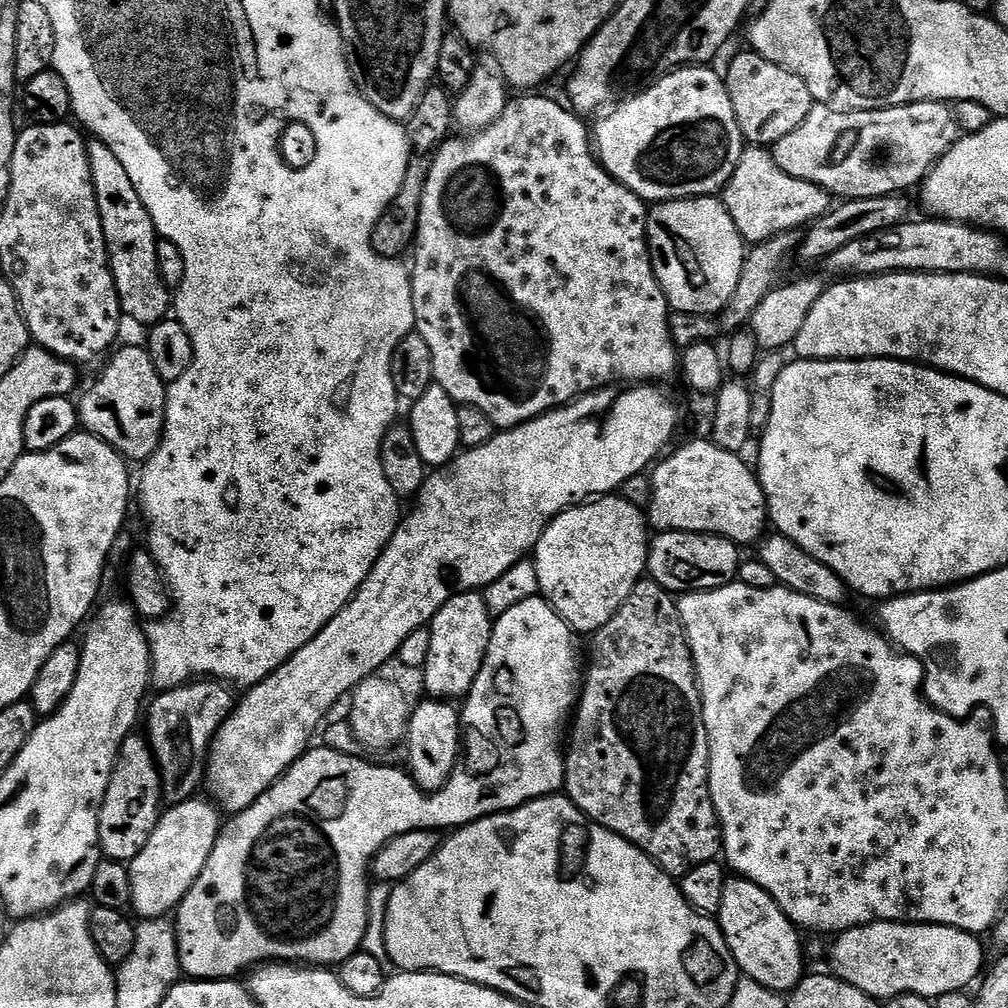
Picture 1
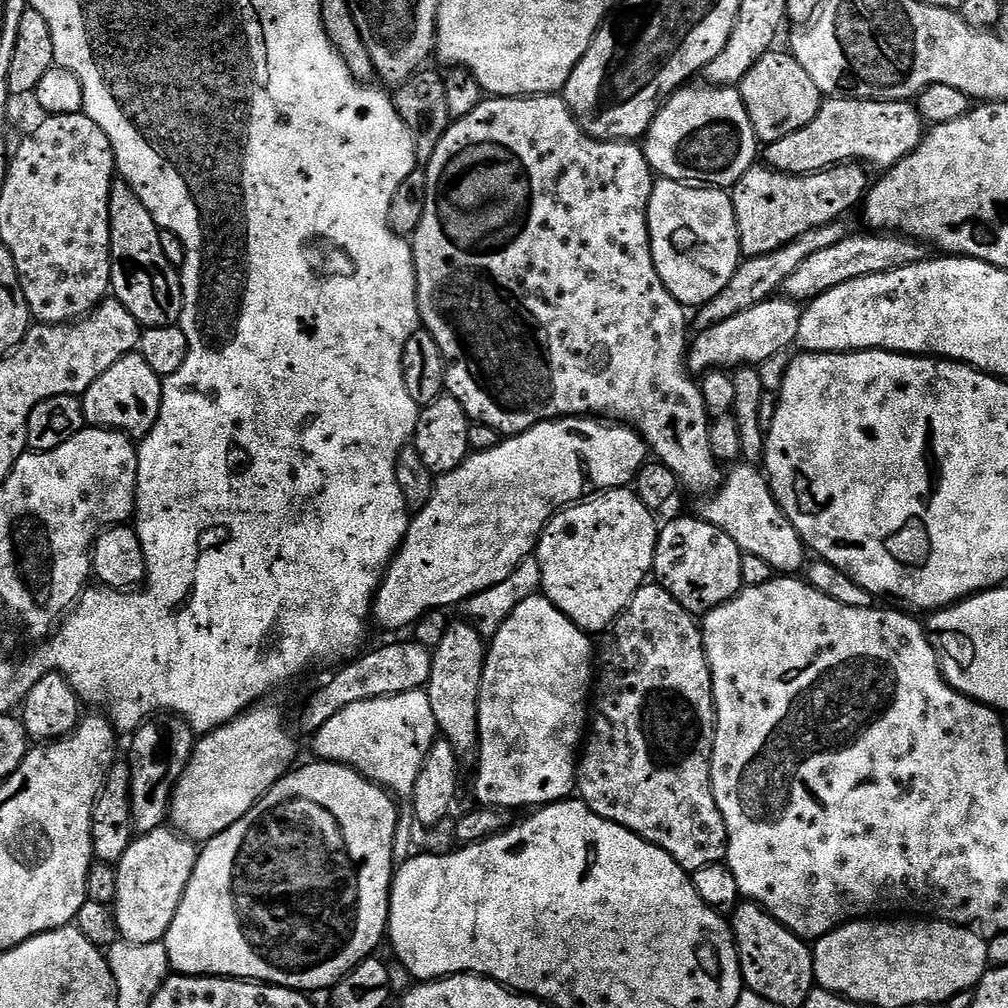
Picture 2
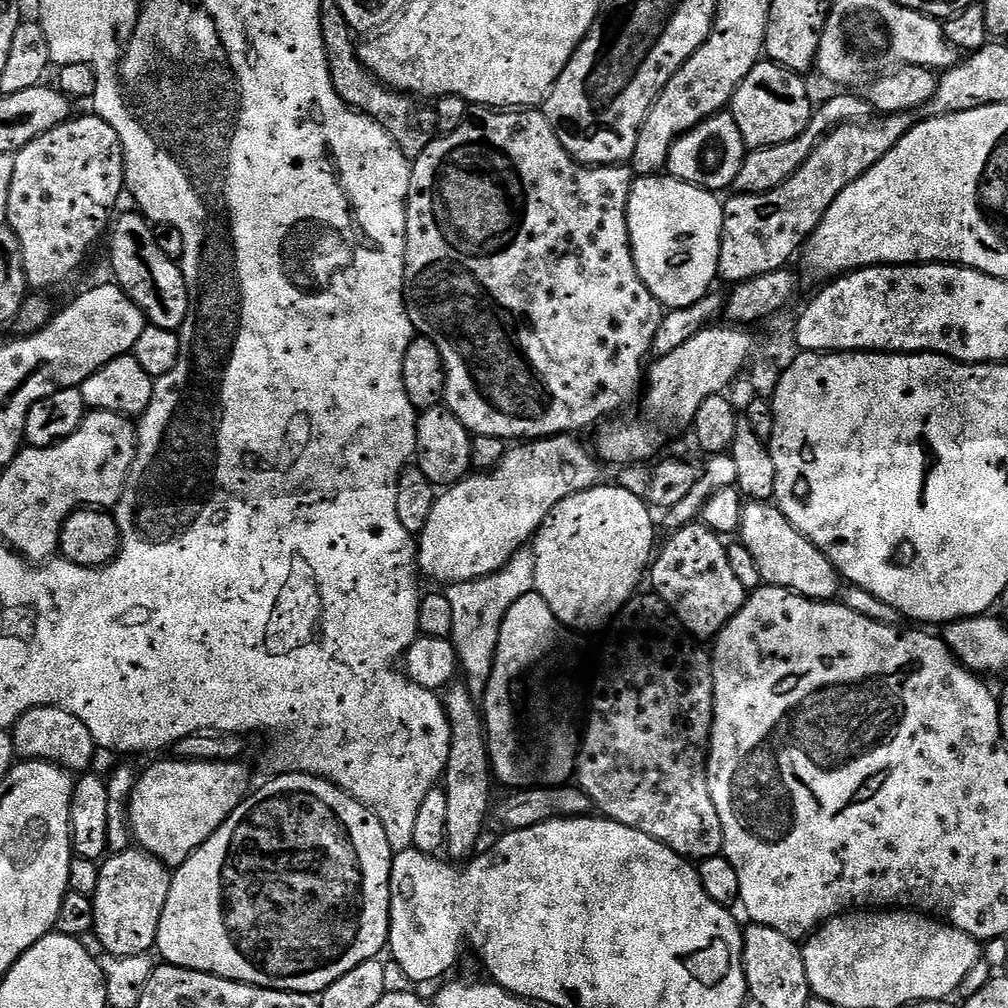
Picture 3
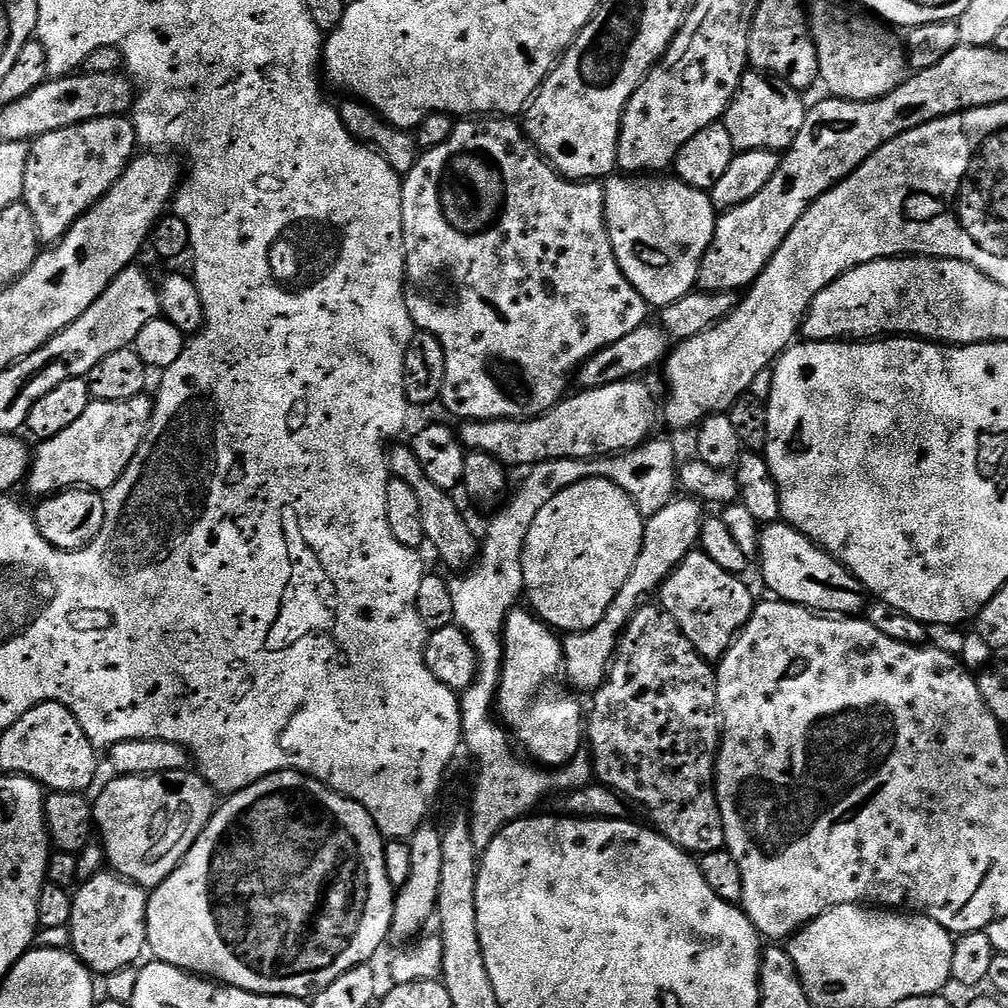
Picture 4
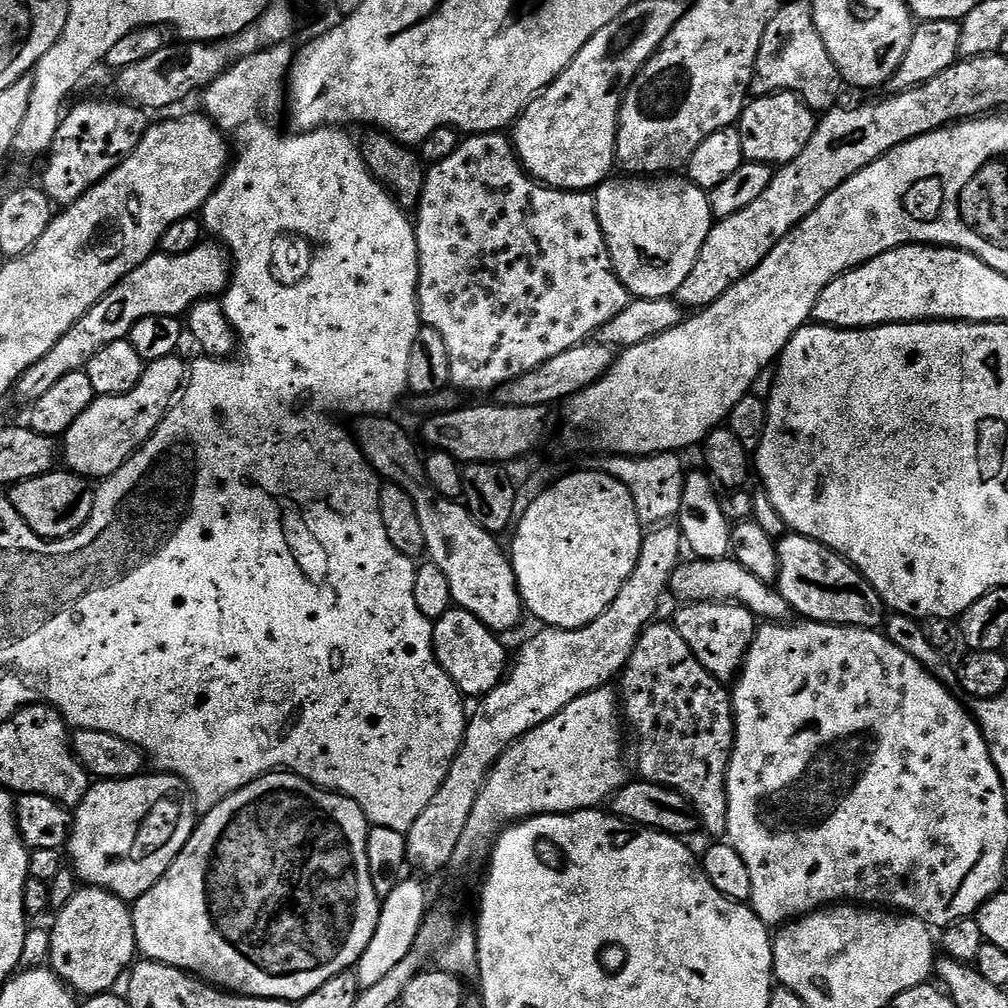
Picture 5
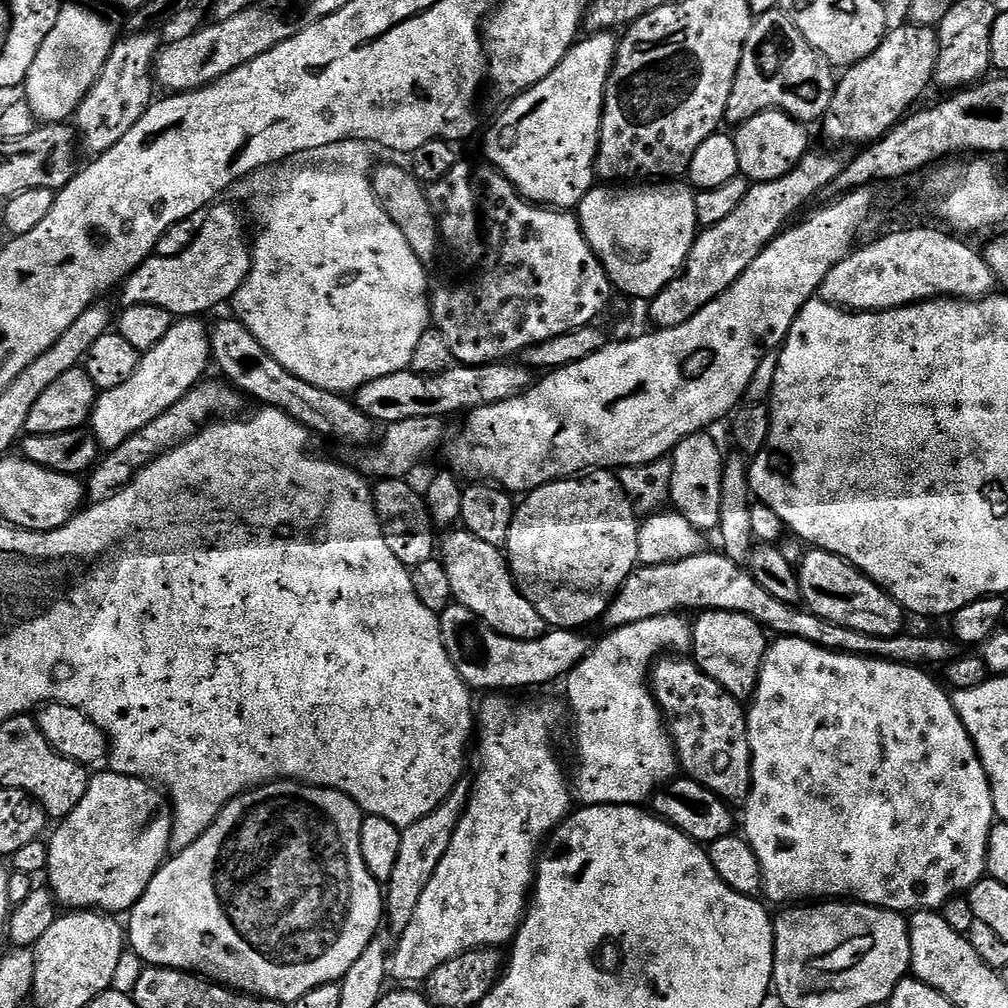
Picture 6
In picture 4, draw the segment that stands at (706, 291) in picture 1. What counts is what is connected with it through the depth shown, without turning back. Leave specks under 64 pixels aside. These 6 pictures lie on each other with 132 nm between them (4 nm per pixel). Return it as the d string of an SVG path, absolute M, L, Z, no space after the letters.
M613 174L602 184L604 217L620 269L634 290L638 290L638 294L657 309L678 302L678 298L697 287L700 263L714 238L718 219L717 209L712 207L712 197L707 191L692 188L679 178L660 179L664 178L656 174Z

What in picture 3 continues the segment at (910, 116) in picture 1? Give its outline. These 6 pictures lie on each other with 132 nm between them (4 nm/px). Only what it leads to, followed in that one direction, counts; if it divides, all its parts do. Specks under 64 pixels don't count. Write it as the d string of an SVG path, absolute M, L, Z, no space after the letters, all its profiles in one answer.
M832 96L824 105L817 107L812 114L812 120L808 124L808 129L802 134L798 134L798 138L794 138L790 142L782 142L774 146L766 146L765 148L753 148L745 155L742 162L742 170L738 170L738 178L736 179L734 188L737 193L745 196L753 196L754 194L762 194L774 190L778 186L785 184L791 176L806 162L806 158L810 158L810 154L815 150L817 144L828 135L832 129L840 124L849 122L860 122L865 119L864 116L870 112L870 105L867 99L856 96Z

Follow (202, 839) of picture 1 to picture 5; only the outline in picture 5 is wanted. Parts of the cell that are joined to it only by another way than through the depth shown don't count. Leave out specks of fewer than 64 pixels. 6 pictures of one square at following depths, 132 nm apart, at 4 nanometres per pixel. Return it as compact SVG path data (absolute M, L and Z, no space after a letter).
M80 886L70 902L55 915L56 925L50 928L52 945L48 955L52 971L81 997L111 993L118 978L133 967L138 956L129 901L104 888Z

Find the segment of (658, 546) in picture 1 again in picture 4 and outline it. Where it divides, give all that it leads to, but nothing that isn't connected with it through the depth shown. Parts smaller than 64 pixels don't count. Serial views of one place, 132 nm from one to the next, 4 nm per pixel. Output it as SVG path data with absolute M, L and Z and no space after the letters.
M694 550L660 585L659 607L676 619L682 634L690 638L690 646L694 646L704 660L719 662L752 616L752 592L740 580L743 579L737 573L722 570L722 566L702 550Z

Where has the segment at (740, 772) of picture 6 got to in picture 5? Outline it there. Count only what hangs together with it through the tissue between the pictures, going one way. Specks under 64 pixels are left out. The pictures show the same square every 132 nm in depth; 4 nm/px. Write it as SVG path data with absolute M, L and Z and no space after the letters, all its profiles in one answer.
M653 622L645 628L644 633L638 638L638 642L628 659L628 664L618 680L618 685L620 684L618 696L622 701L622 714L626 719L631 735L632 732L636 735L636 768L640 771L637 773L641 780L648 780L651 784L661 784L682 793L687 800L691 801L702 828L705 828L712 835L712 838L720 838L728 830L728 764L732 760L732 747L736 745L736 717L732 710L732 694L721 681L716 680L709 674L706 666L702 666L702 662L696 660L695 654L692 653L687 642L682 639L682 634L678 634L675 626L671 623L660 623Z

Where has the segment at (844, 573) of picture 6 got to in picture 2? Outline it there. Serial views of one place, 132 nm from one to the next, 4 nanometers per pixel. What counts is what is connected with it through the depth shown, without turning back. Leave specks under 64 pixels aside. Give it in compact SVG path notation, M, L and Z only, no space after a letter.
M736 467L731 469L733 472L729 476L727 473L723 477L720 487L703 501L703 519L716 528L721 528L730 538L734 538L743 555L762 558L762 562L766 562L773 573L799 573L796 571L800 567L803 569L806 564L804 541L784 517L784 511L777 506L769 481L755 467Z

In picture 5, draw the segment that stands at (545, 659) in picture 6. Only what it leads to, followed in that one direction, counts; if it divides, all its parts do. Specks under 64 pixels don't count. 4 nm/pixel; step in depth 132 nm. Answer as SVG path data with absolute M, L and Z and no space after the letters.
M453 607L432 626L432 645L436 661L456 683L465 697L483 698L494 686L498 686L510 668L510 656L497 633L492 632L482 621L474 618L465 608Z

